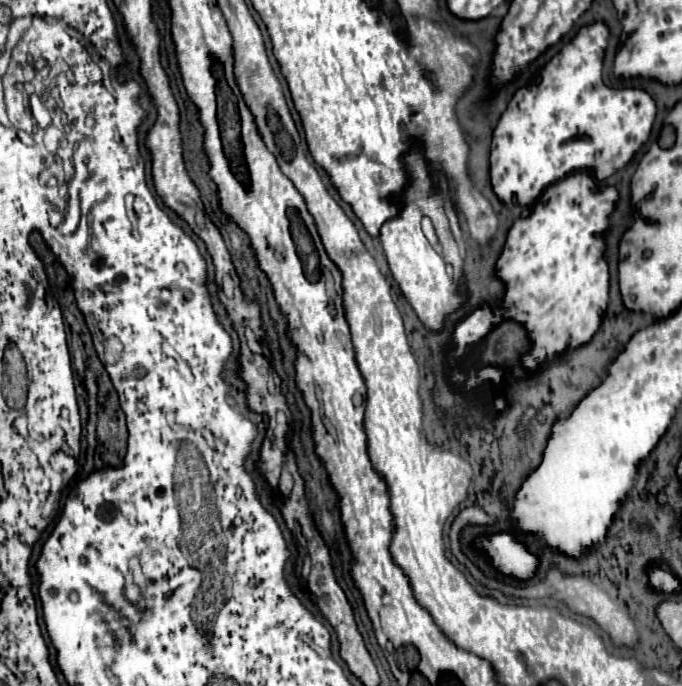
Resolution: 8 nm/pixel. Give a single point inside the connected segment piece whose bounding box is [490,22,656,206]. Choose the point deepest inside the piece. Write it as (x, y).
(570, 122)

